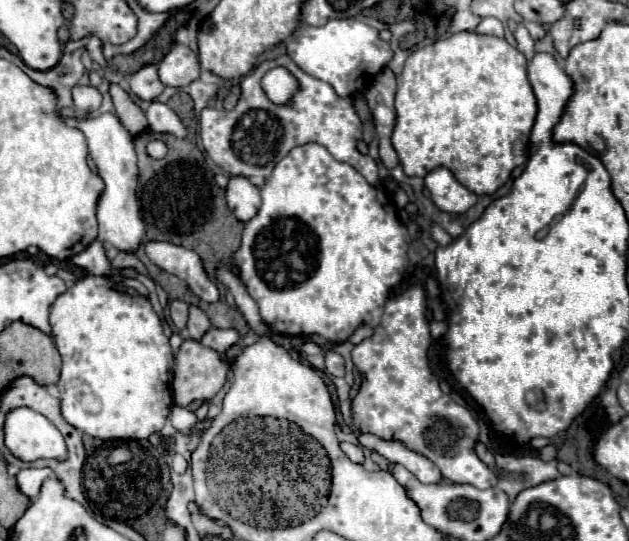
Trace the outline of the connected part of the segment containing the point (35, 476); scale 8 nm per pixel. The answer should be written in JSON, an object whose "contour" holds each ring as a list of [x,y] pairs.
{"contour":[[[22,469],[16,475],[18,481],[18,489],[28,497],[28,499],[36,499],[40,493],[40,485],[54,475],[50,469]]]}

